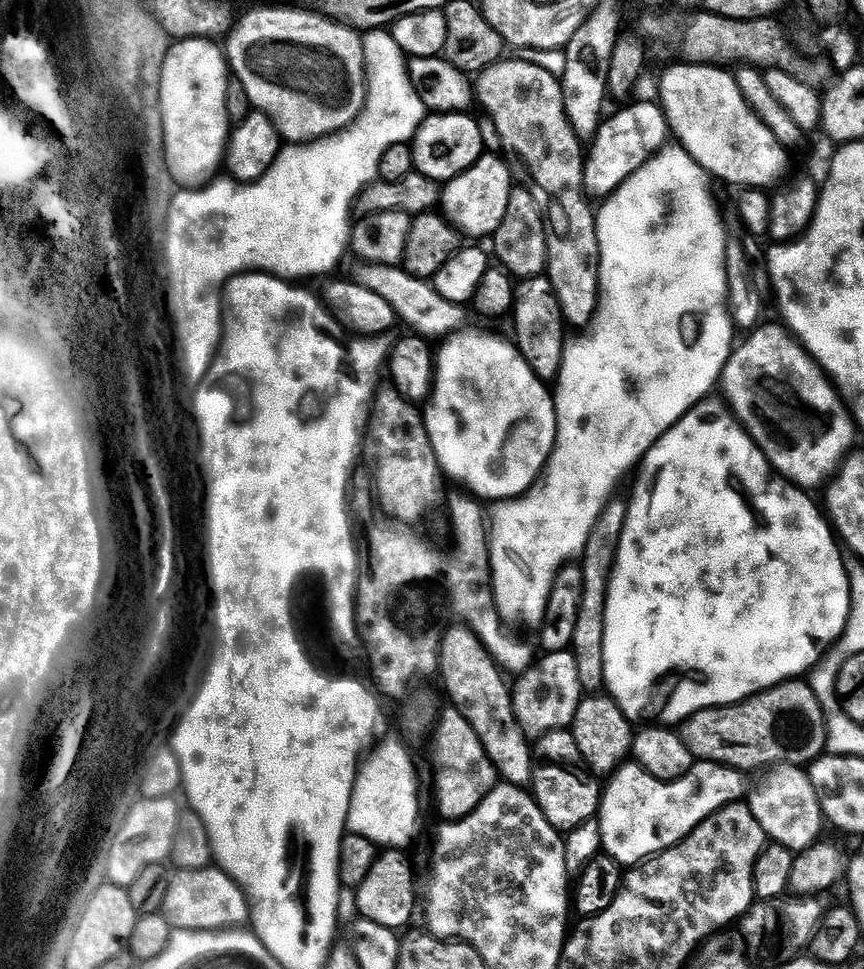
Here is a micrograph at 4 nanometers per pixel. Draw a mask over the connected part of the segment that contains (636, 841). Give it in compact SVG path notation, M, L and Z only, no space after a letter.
M625 762L611 773L609 780L612 781L603 785L598 813L602 848L622 866L639 865L649 856L657 856L667 848L673 848L675 844L685 840L703 820L730 804L743 801L750 788L750 784L744 781L747 780L745 773L735 768L728 768L724 764L711 762L693 763L692 769L681 780L659 780L647 772L642 765Z

